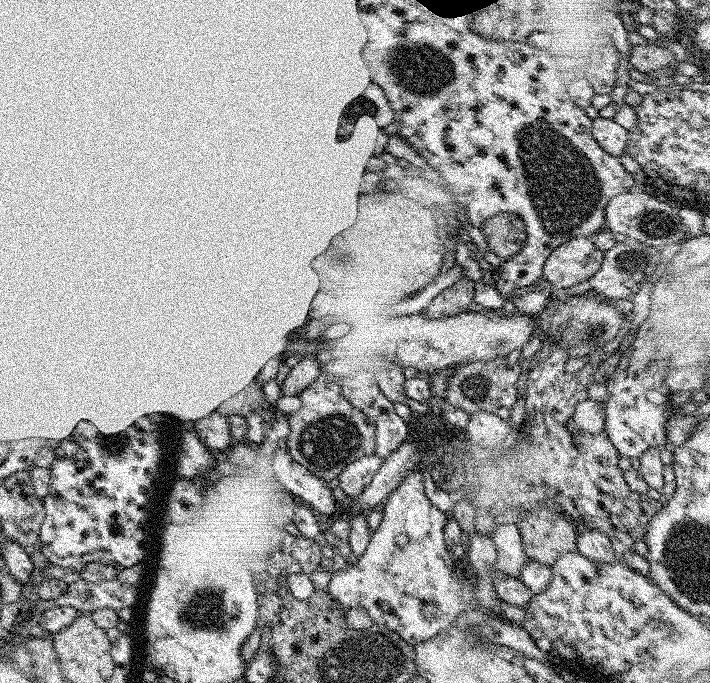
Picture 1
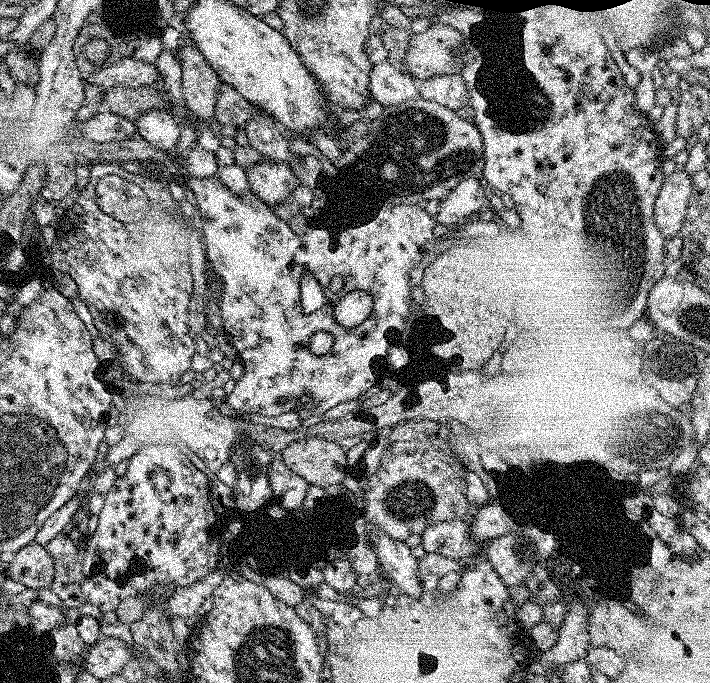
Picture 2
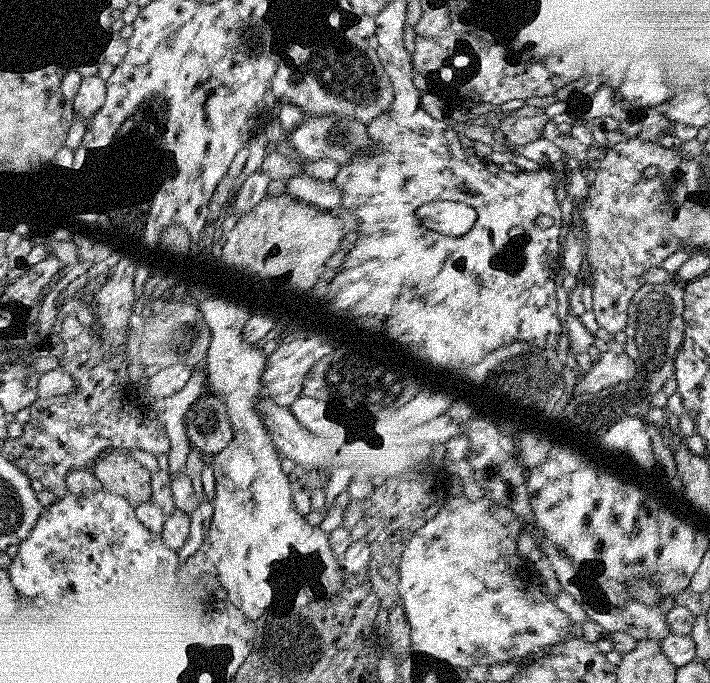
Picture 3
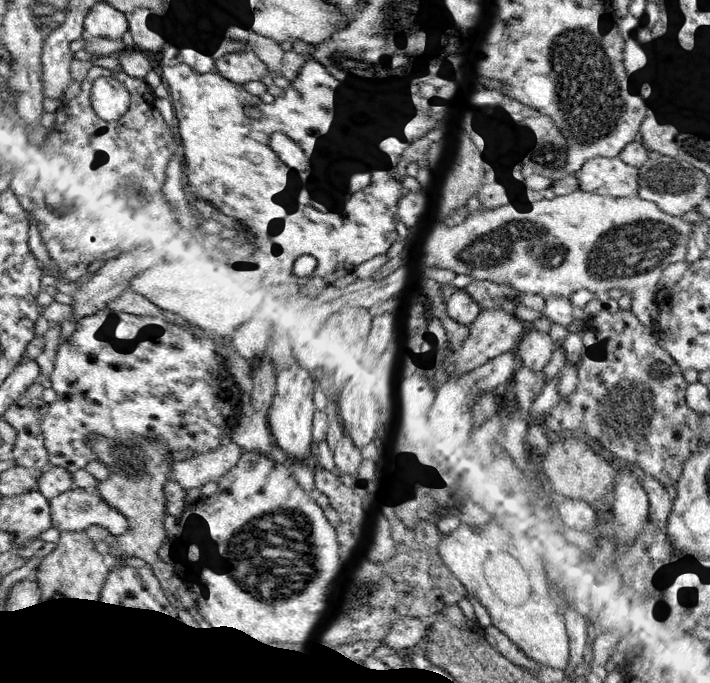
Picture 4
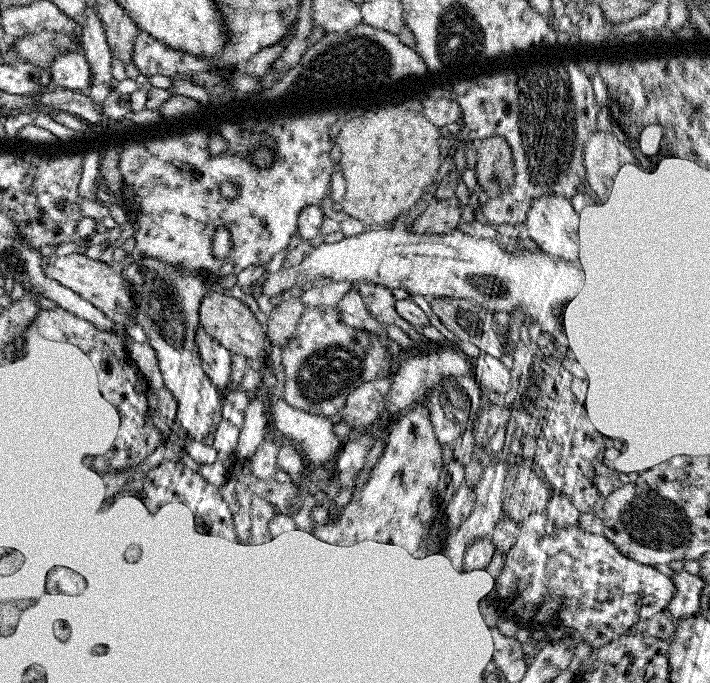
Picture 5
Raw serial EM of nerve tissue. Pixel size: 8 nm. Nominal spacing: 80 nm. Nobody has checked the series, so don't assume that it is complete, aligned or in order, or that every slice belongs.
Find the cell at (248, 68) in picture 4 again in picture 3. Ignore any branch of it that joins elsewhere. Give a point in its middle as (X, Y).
(519, 131)

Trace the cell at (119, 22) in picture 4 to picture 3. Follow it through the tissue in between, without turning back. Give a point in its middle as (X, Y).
(691, 107)

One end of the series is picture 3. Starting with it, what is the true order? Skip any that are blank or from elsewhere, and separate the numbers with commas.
3, 1, 5, 2, 4

